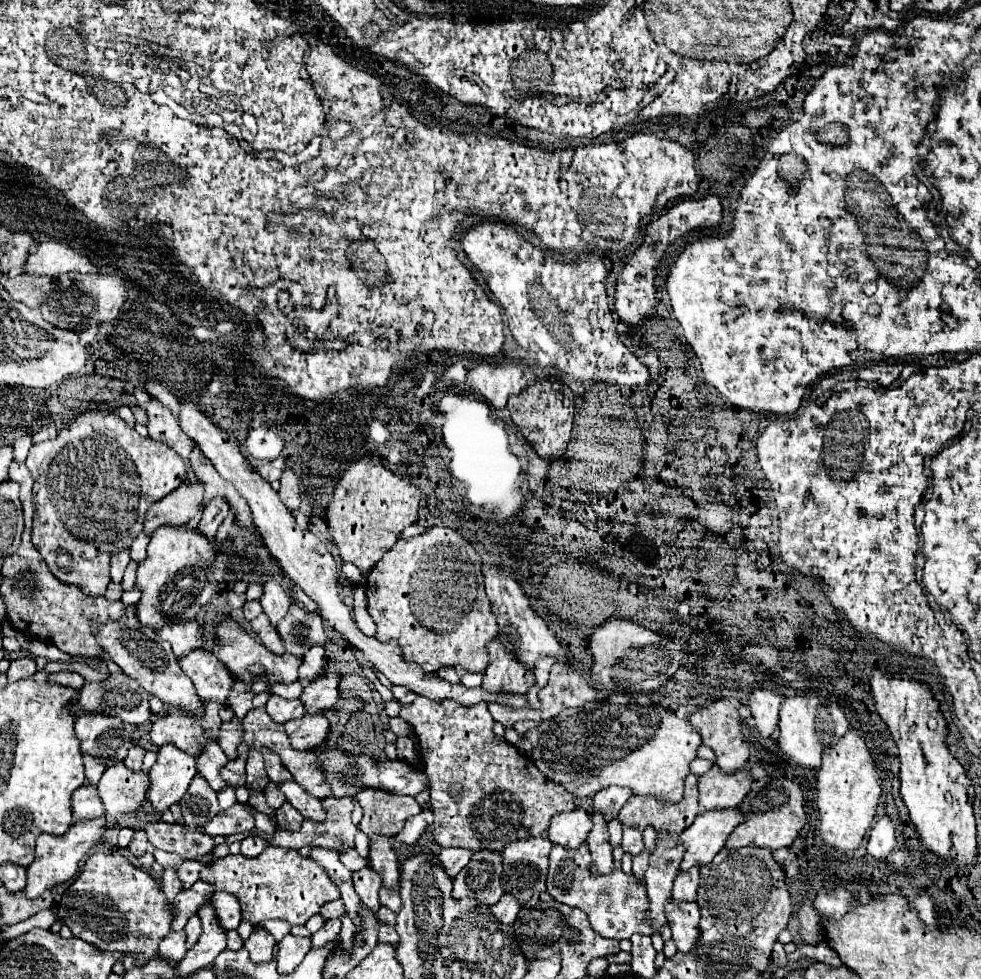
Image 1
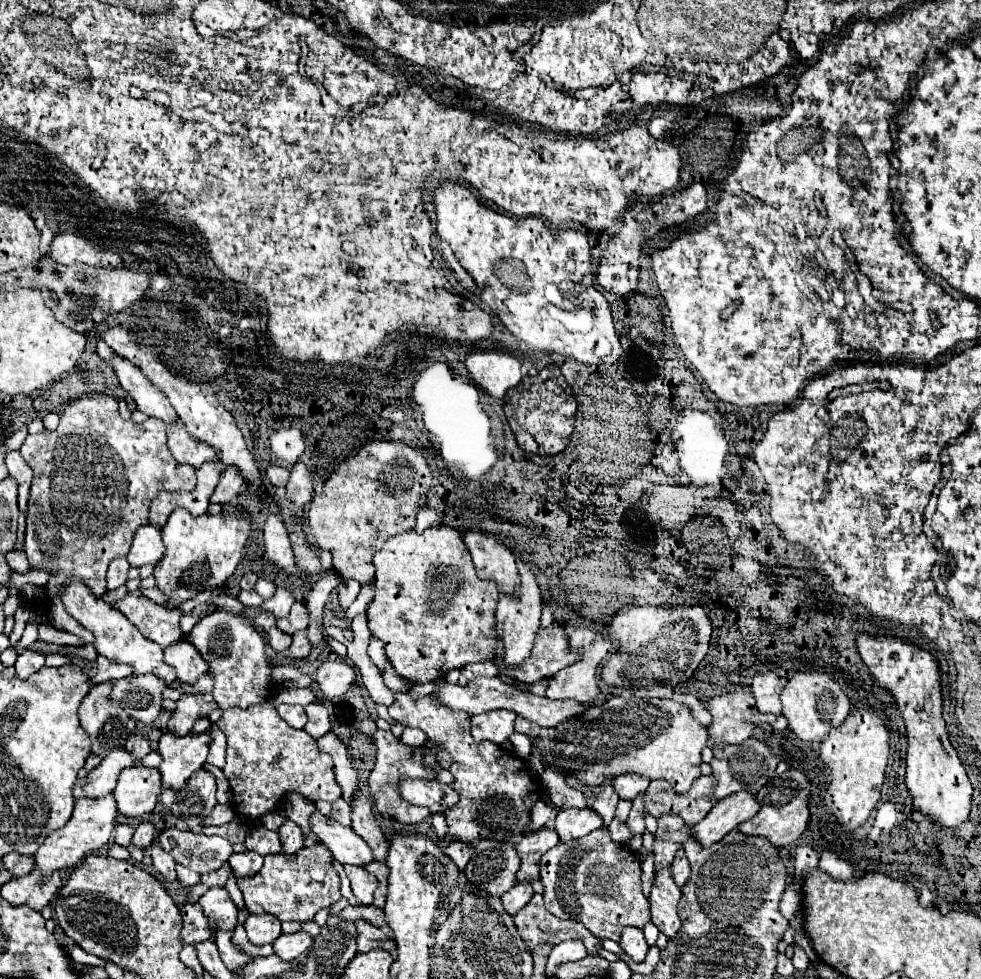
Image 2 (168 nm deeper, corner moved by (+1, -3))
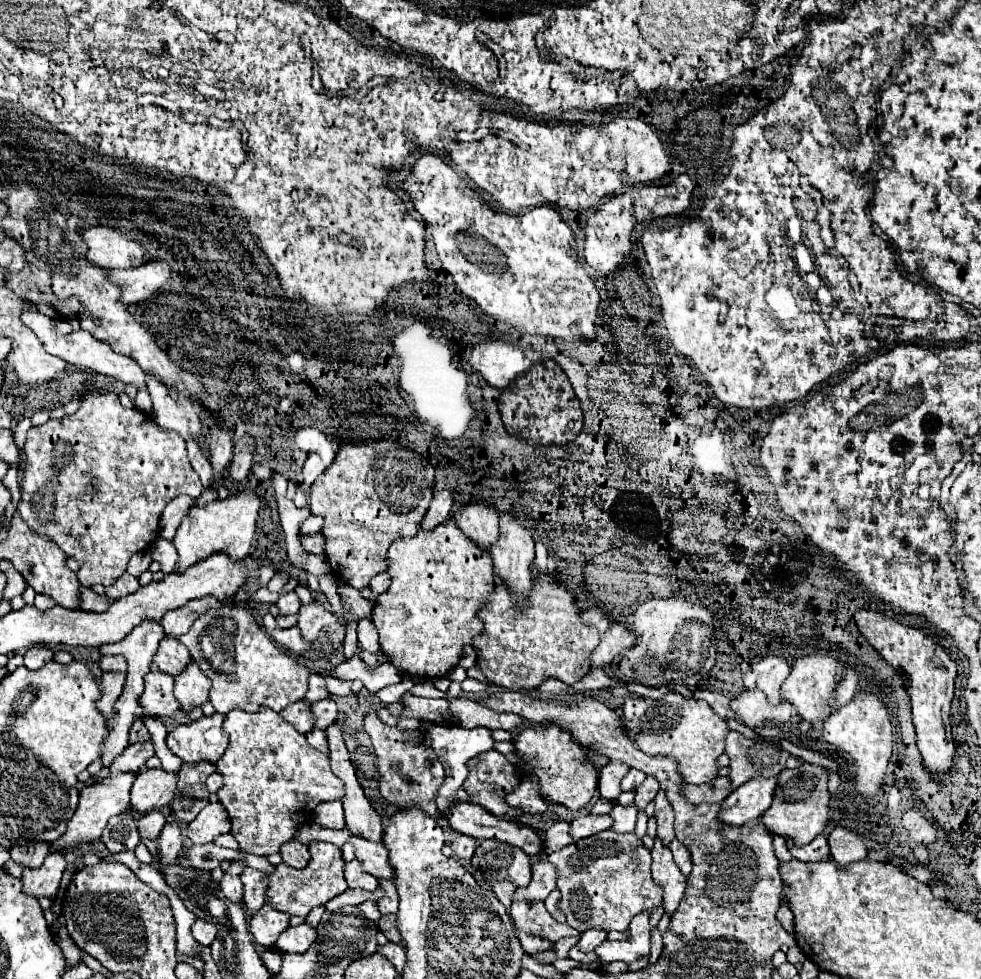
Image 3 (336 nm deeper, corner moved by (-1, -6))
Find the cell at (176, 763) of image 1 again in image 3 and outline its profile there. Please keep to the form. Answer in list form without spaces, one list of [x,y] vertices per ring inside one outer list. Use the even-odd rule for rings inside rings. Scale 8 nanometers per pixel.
[[[216,712],[210,718],[204,716],[198,722],[182,724],[168,734],[166,746],[184,764],[216,764],[228,746],[228,734],[222,730],[222,720],[224,714]]]

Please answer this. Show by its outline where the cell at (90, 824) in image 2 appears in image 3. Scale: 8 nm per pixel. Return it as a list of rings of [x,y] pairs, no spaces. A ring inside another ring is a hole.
[[[124,774],[124,776],[116,776],[114,780],[102,782],[100,786],[86,786],[86,788],[80,792],[78,808],[76,808],[74,816],[70,818],[66,832],[64,832],[56,842],[52,842],[52,852],[60,852],[60,850],[64,850],[64,848],[78,846],[78,844],[94,844],[94,842],[98,842],[98,840],[102,838],[104,828],[108,826],[108,820],[110,820],[112,816],[122,814],[122,812],[128,810],[128,806],[130,806],[130,788],[132,788],[132,782],[134,782],[134,774]]]

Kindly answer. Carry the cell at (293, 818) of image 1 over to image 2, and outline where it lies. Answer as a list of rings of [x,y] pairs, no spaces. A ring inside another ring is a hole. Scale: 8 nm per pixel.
[[[290,819],[280,827],[278,835],[280,835],[280,841],[282,841],[282,853],[292,855],[304,845],[304,835],[302,835],[300,827]]]

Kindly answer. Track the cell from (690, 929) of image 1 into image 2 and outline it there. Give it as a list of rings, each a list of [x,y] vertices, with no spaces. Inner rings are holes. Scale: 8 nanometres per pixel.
[[[658,869],[654,873],[654,883],[650,889],[650,903],[652,903],[652,923],[670,939],[676,937],[682,921],[678,917],[678,901],[680,901],[680,887],[672,881],[672,871]]]

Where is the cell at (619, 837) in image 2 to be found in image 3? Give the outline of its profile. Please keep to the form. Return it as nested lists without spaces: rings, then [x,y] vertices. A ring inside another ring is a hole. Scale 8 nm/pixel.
[[[616,804],[610,812],[614,824],[612,824],[612,830],[618,832],[618,834],[628,834],[628,832],[634,832],[634,824],[636,824],[636,808],[634,804],[630,806],[620,806]]]

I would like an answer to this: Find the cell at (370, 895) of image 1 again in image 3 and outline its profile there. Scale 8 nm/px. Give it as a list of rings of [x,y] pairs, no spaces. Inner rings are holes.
[[[352,860],[344,866],[344,876],[346,876],[348,888],[362,888],[362,890],[370,890],[370,892],[378,888],[378,880],[374,876],[370,876],[368,872],[364,872],[356,860]]]

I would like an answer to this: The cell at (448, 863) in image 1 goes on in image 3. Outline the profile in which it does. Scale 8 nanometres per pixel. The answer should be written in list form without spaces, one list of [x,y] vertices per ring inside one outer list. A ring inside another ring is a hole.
[[[460,836],[460,838],[456,838],[450,844],[450,848],[454,850],[454,856],[462,858],[462,860],[470,860],[472,854],[474,854],[474,850],[476,850],[476,846],[478,846],[478,840],[474,840],[470,836]]]

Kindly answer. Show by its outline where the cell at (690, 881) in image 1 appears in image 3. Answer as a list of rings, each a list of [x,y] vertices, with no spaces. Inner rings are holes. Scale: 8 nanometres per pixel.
[[[674,840],[674,844],[670,844],[670,850],[672,850],[672,854],[674,854],[674,862],[678,864],[680,872],[682,872],[684,876],[690,876],[690,870],[692,870],[690,852],[688,852],[682,844],[678,844],[678,840]]]

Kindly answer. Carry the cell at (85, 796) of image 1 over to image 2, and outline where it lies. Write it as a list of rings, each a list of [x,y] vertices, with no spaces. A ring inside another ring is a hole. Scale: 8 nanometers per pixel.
[[[114,749],[112,753],[108,753],[98,767],[94,767],[84,779],[78,779],[74,785],[74,797],[104,797],[108,793],[112,793],[112,789],[116,787],[120,769],[132,767],[138,761],[124,749]]]

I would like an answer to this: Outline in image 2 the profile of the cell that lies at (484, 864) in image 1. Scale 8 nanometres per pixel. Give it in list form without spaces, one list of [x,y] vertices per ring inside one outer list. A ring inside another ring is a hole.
[[[482,839],[474,843],[474,855],[464,873],[470,883],[490,895],[504,895],[516,885],[520,857],[514,845],[504,841]]]

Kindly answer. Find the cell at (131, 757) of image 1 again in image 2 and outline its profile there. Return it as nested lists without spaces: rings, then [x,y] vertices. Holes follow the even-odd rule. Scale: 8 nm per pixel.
[[[130,733],[124,747],[126,747],[126,751],[128,751],[130,755],[134,755],[134,757],[138,757],[138,759],[146,757],[146,755],[152,751],[152,749],[150,749],[150,741],[148,741],[148,737],[146,737],[144,733]]]

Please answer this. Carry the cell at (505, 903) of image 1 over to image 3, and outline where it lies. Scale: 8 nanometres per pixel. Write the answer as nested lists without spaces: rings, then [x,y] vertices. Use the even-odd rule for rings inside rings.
[[[536,862],[532,866],[532,882],[514,892],[514,900],[536,902],[544,900],[556,888],[556,872],[550,862]]]

